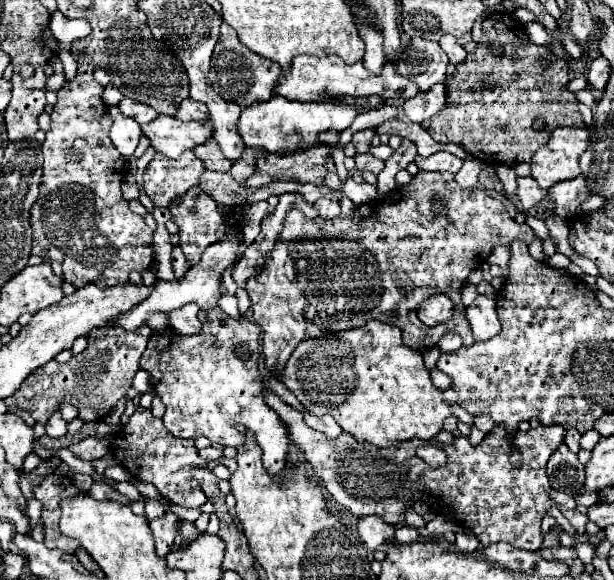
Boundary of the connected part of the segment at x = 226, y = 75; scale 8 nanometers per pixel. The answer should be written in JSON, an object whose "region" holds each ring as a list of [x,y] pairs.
{"region":[[[222,24],[220,40],[214,48],[212,60],[216,64],[210,68],[210,74],[212,74],[212,76],[208,76],[210,84],[214,84],[216,88],[224,88],[224,90],[232,92],[234,102],[240,104],[240,108],[246,108],[246,106],[252,106],[252,104],[258,104],[258,102],[272,98],[272,86],[276,84],[276,80],[280,76],[280,66],[276,62],[264,60],[262,56],[256,56],[254,52],[244,48],[232,26]]]}

